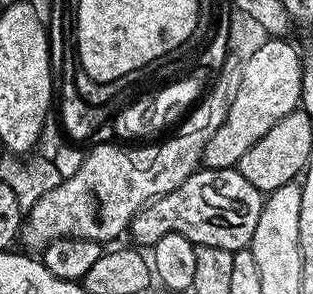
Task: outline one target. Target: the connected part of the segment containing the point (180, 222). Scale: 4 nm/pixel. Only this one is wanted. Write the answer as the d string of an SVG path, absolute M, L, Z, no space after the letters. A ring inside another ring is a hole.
M201 167L190 175L190 179L186 179L186 183L182 183L182 187L156 198L143 209L139 209L130 226L130 237L133 237L137 241L133 242L140 247L151 247L158 243L158 239L162 239L162 235L177 233L190 239L195 246L222 247L233 251L246 249L251 246L254 227L258 227L258 215L262 215L264 198L265 194L256 189L254 183L242 179L239 168L210 169Z

